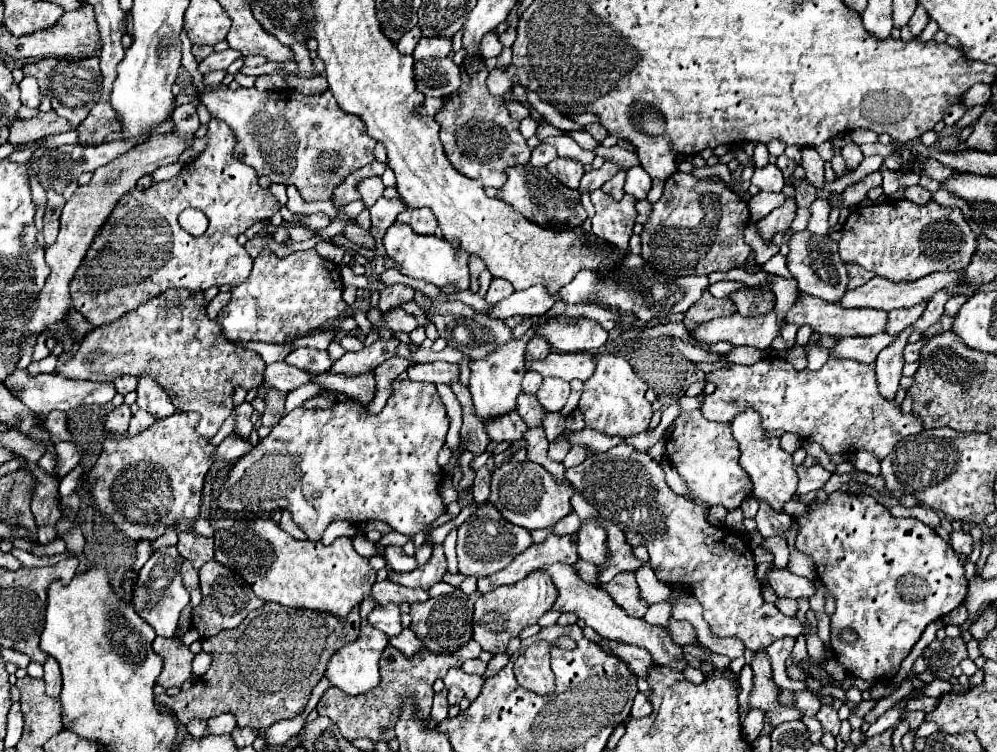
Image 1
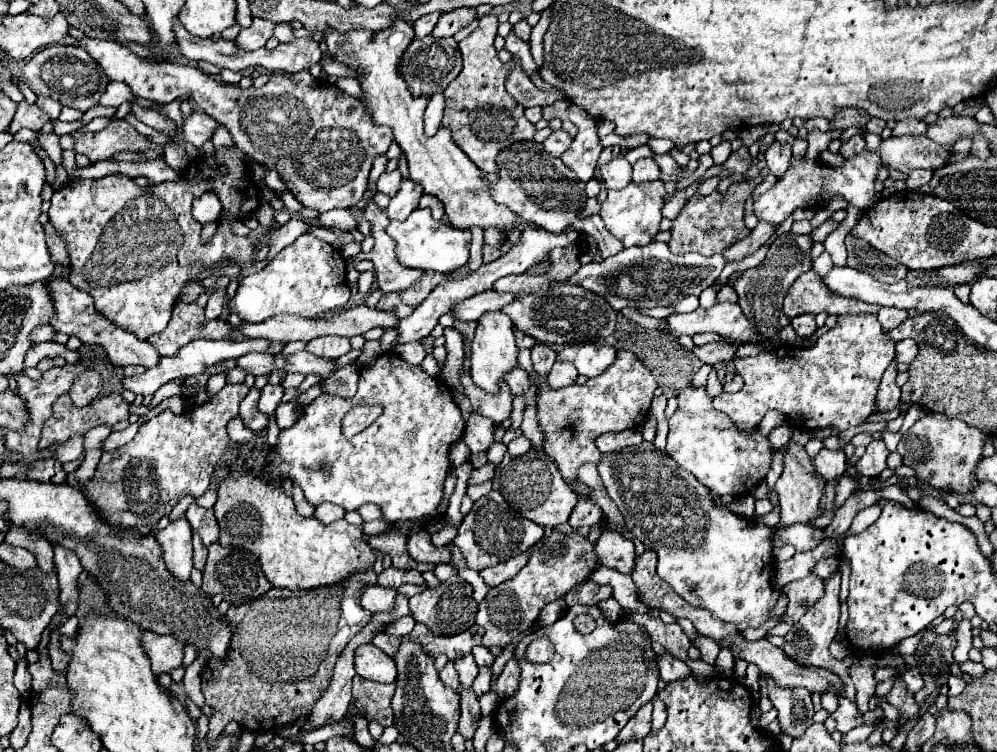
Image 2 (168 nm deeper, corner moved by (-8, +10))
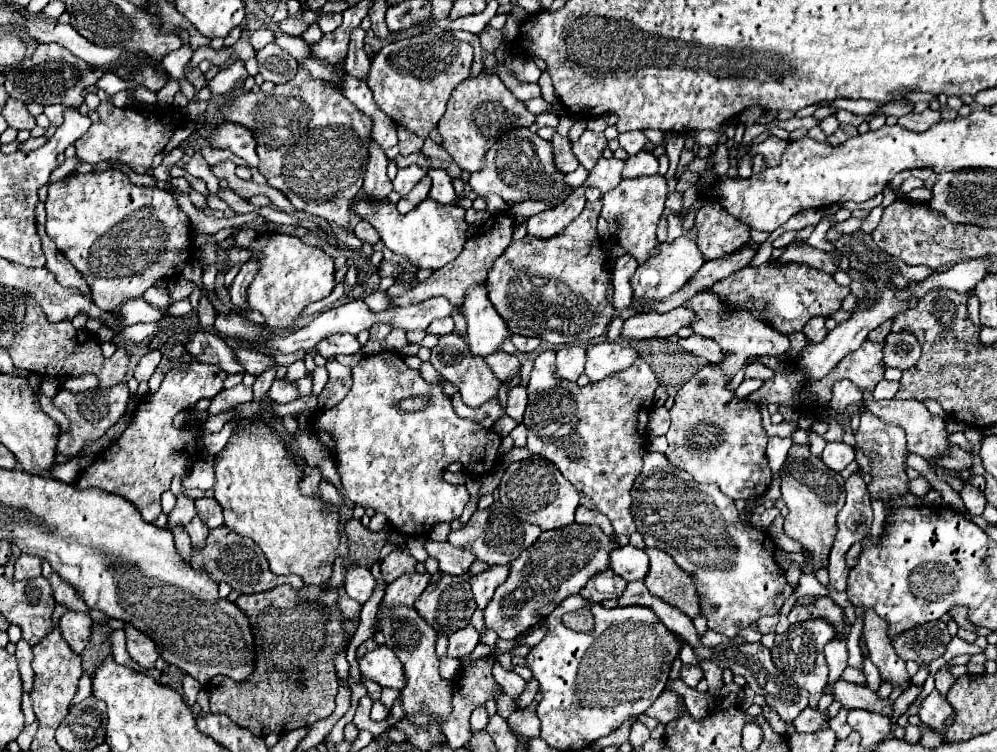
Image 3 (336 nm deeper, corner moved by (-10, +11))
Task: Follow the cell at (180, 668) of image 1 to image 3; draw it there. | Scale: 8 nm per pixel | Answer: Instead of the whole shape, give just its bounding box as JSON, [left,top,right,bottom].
[124,622,160,668]

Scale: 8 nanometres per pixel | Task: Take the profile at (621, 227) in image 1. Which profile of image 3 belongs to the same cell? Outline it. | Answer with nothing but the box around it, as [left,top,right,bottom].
[602,174,668,264]

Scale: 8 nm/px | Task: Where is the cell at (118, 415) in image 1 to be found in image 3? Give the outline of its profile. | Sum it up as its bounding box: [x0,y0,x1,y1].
[52,384,130,456]

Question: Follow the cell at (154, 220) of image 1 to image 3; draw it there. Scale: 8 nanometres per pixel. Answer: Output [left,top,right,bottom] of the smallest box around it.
[46,168,190,312]

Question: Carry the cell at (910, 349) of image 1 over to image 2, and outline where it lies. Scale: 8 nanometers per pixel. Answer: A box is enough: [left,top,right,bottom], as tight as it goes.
[896,339,918,363]

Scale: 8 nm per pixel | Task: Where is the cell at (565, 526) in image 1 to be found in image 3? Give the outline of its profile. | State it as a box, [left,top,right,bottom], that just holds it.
[576,506,614,532]

